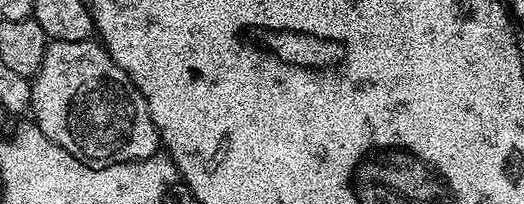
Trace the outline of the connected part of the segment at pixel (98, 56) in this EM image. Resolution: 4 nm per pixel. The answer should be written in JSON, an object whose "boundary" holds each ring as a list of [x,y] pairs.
{"boundary":[[[88,39],[86,41],[51,41],[45,51],[45,59],[41,59],[41,67],[35,72],[31,81],[31,107],[29,110],[34,124],[38,125],[39,130],[48,137],[53,143],[57,143],[65,151],[69,151],[69,155],[73,155],[81,163],[91,165],[94,169],[101,167],[109,167],[117,163],[129,163],[130,161],[144,161],[149,159],[154,153],[160,152],[161,142],[159,140],[159,132],[153,123],[153,119],[149,115],[149,107],[145,103],[145,99],[141,95],[141,91],[129,79],[129,75],[125,75],[125,71],[121,71],[121,67],[117,67],[117,63],[107,54],[107,50],[103,48],[98,40]]]}

